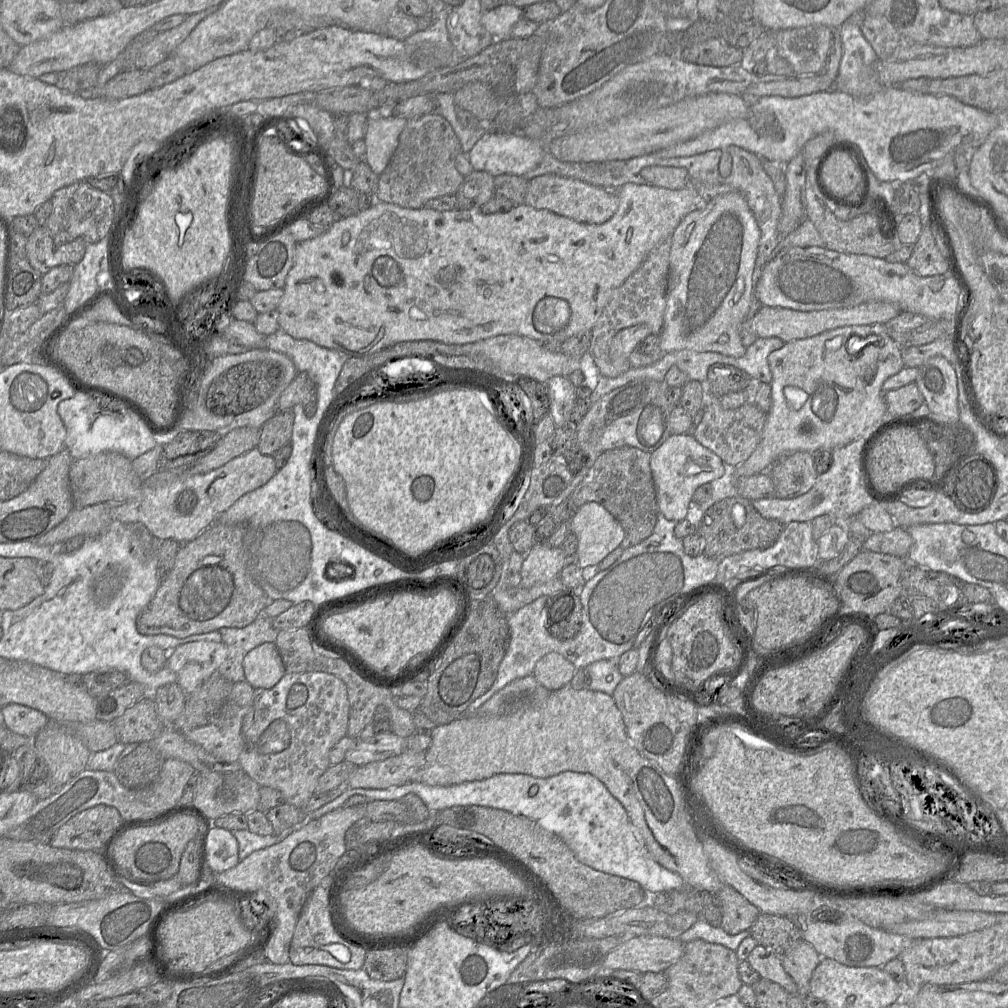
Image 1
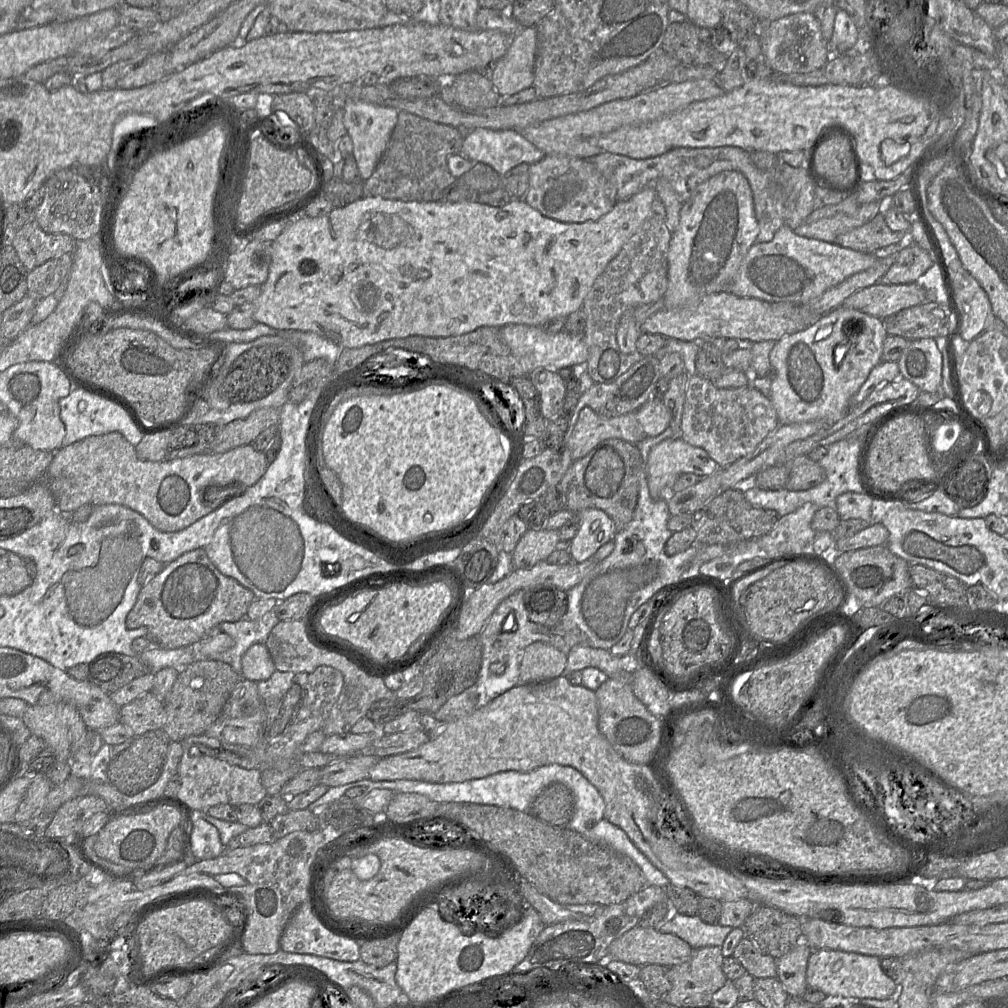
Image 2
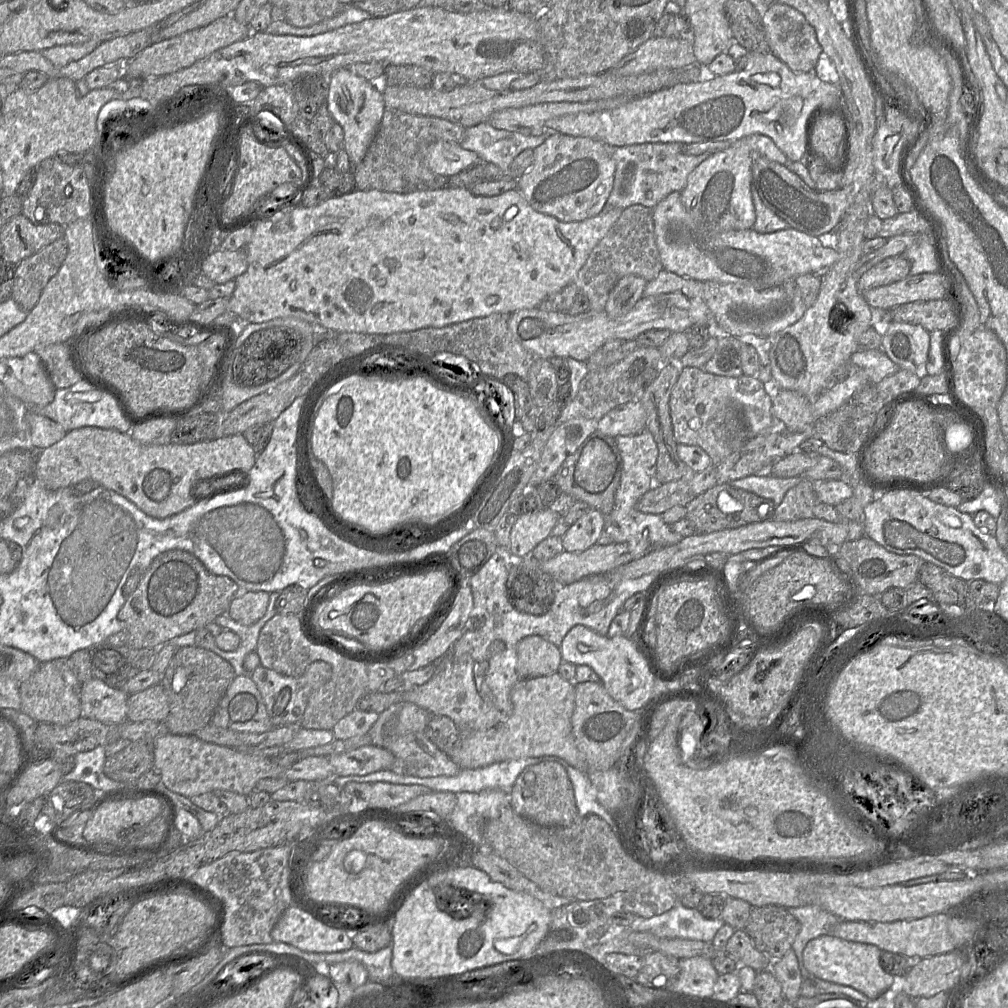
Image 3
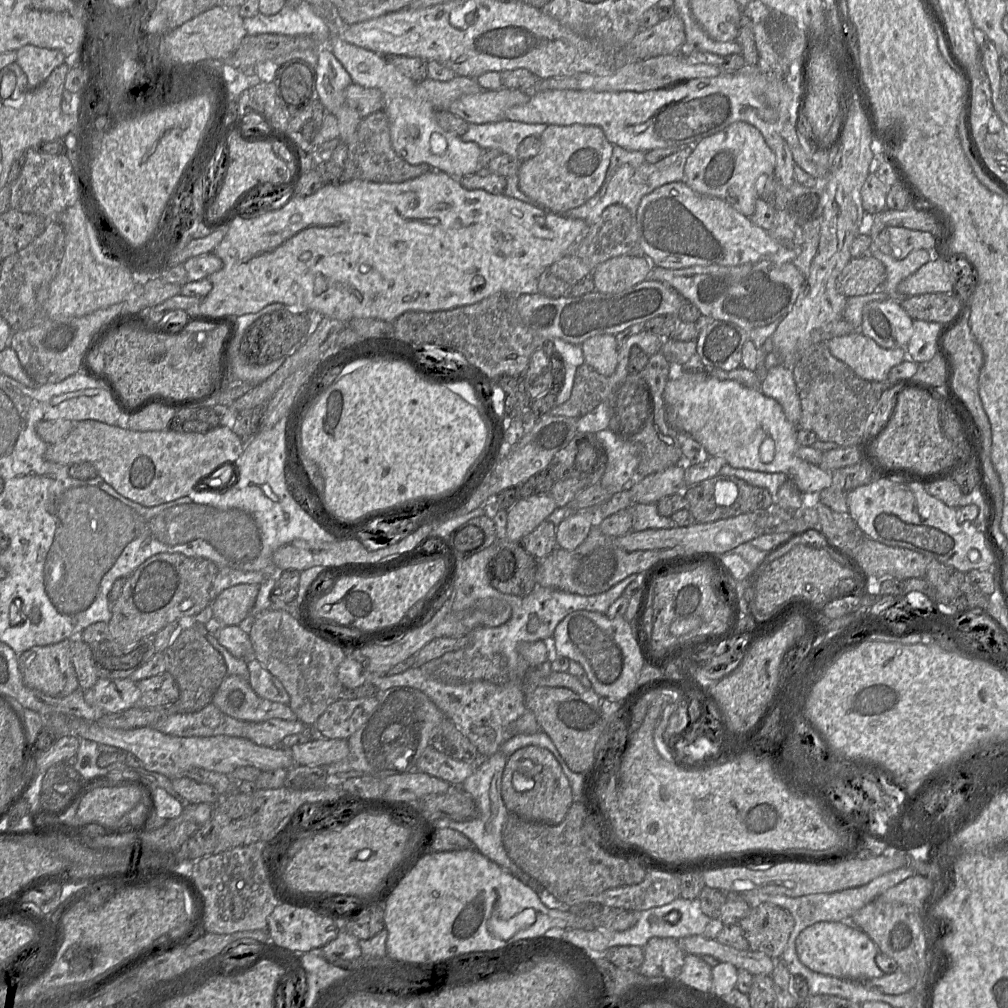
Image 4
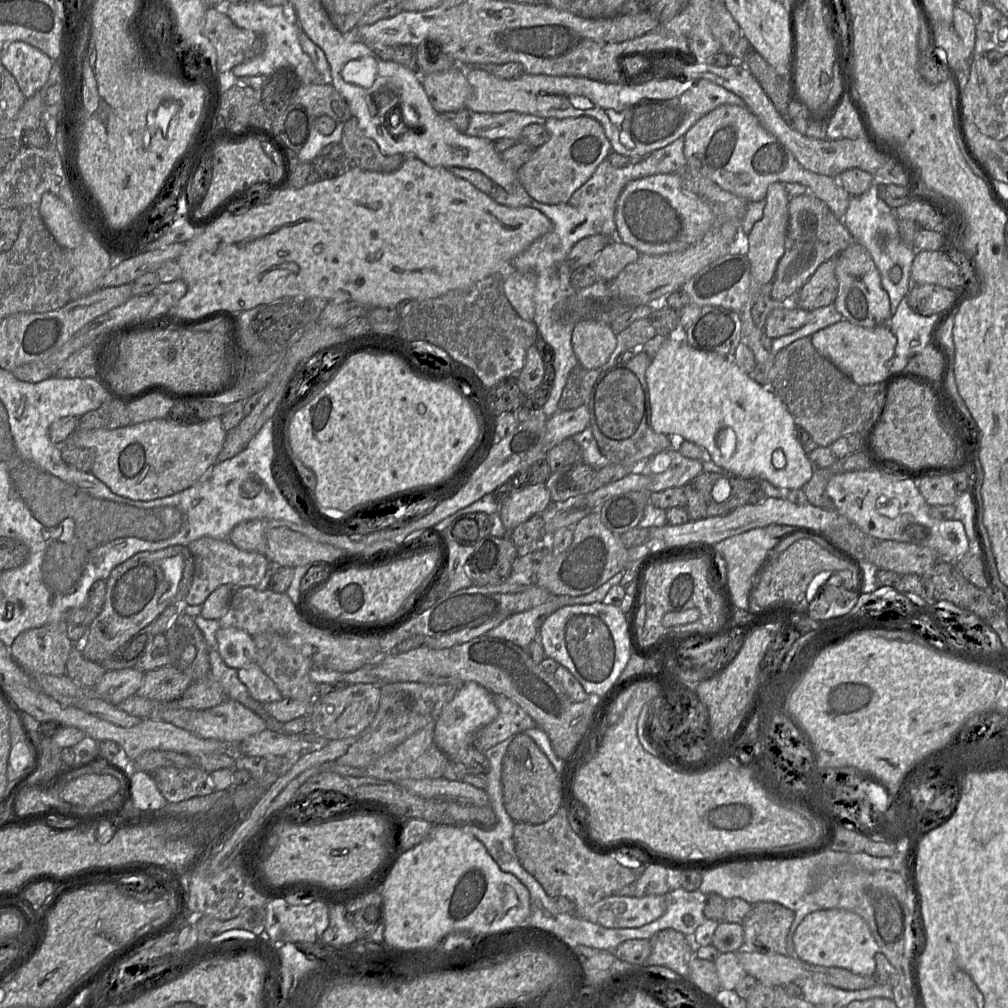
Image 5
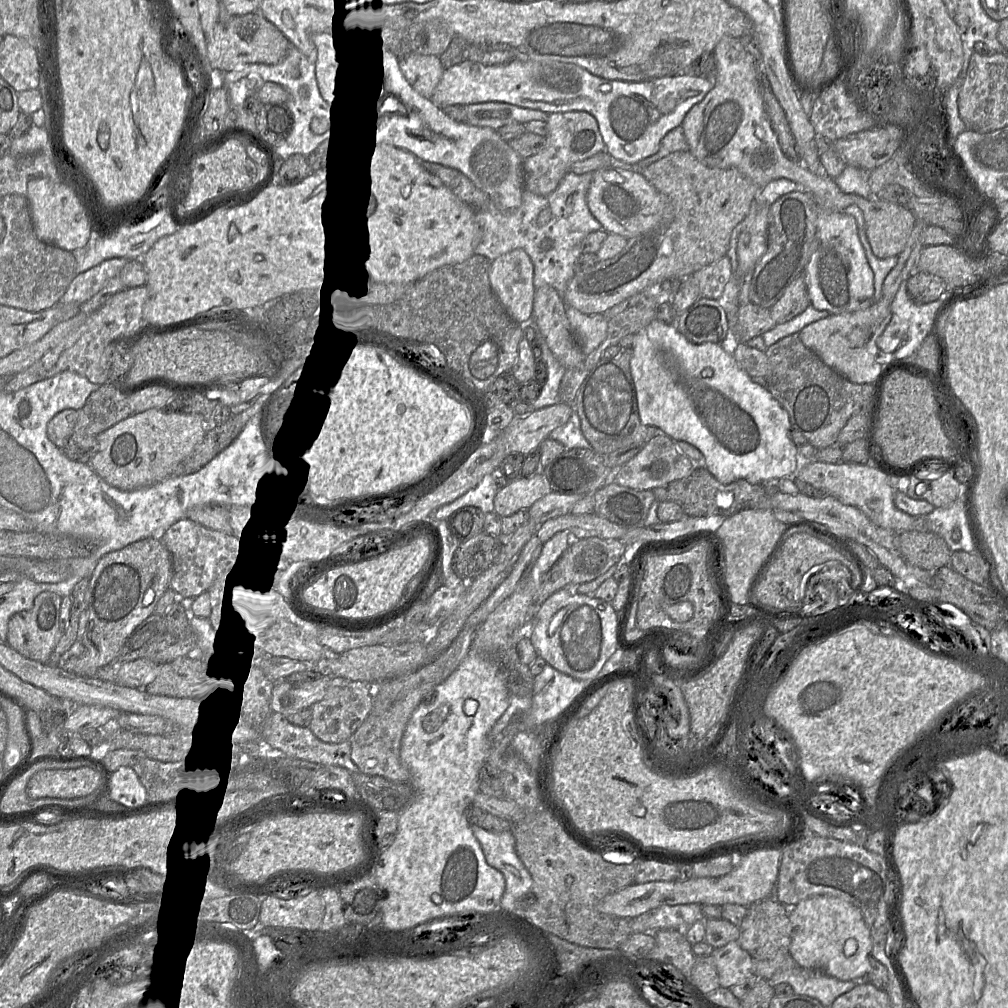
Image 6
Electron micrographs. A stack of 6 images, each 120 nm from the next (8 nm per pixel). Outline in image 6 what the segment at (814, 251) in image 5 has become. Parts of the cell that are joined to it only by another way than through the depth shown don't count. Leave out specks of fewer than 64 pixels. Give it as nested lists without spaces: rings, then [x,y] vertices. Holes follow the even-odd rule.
[[[805,190],[787,193],[769,206],[768,247],[751,273],[751,303],[771,308],[786,289],[804,273],[816,237],[819,210],[820,206],[814,196]]]

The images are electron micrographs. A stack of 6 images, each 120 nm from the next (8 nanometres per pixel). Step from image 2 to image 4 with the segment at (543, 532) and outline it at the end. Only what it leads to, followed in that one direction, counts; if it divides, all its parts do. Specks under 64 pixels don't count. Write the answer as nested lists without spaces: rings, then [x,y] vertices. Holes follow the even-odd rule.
[[[537,493],[519,500],[507,510],[506,539],[520,542],[525,535],[547,520],[556,508],[557,505],[550,493]]]

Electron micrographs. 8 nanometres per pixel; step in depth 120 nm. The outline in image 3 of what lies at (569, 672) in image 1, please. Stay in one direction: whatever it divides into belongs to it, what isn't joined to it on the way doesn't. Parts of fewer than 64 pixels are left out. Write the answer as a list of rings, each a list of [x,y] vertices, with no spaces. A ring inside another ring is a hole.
[[[526,636],[517,645],[517,673],[520,679],[556,673],[562,661],[560,649],[541,636]]]

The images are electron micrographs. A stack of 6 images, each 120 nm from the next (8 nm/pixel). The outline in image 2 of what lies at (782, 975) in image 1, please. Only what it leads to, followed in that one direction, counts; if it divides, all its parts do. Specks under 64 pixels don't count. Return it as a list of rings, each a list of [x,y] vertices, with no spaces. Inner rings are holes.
[[[748,937],[738,943],[732,956],[754,978],[777,977],[776,959],[762,953]]]

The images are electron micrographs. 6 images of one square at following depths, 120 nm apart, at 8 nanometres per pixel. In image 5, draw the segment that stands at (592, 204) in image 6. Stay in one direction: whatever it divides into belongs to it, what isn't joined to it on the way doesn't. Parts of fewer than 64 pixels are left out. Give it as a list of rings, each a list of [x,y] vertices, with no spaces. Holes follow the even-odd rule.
[[[658,174],[629,182],[615,207],[617,239],[636,249],[640,255],[659,256],[684,251],[701,240],[715,220],[710,204],[686,190],[678,174]]]

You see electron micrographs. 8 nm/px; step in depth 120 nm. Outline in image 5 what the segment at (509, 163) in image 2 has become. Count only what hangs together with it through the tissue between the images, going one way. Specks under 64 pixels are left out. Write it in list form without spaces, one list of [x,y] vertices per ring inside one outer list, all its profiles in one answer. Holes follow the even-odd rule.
[[[513,111],[503,113],[474,112],[470,114],[469,125],[464,133],[490,141],[509,138],[519,142],[520,134],[527,125],[544,125],[545,120],[542,117]]]

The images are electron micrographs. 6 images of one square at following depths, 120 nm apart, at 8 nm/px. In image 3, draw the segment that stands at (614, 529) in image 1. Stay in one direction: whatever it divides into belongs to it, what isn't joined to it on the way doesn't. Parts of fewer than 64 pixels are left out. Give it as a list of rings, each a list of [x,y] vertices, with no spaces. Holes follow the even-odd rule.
[[[590,509],[574,524],[568,527],[562,539],[567,552],[584,551],[597,543],[605,527],[605,516],[595,509]]]

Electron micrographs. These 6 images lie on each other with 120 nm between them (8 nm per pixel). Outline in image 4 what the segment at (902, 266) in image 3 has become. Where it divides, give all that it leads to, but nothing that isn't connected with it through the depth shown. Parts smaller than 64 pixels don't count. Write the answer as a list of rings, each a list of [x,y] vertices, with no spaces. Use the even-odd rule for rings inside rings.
[[[855,257],[838,277],[837,289],[846,297],[863,296],[881,289],[886,277],[886,268],[877,258]]]

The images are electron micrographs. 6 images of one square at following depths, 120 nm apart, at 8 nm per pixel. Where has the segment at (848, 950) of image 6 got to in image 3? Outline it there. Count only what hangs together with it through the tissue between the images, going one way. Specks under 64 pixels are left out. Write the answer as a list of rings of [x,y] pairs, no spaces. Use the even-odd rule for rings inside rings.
[[[822,935],[806,944],[802,956],[805,968],[814,976],[852,987],[869,999],[876,999],[889,988],[895,988],[897,981],[897,977],[887,973],[881,966],[881,953],[882,950],[873,944],[848,941],[833,935]]]

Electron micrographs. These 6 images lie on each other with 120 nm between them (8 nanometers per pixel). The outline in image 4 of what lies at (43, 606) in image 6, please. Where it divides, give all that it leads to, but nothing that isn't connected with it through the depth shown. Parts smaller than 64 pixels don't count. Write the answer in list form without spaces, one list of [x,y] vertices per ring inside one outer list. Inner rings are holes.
[[[74,639],[22,652],[18,664],[25,685],[50,696],[66,696],[79,689],[72,663]]]

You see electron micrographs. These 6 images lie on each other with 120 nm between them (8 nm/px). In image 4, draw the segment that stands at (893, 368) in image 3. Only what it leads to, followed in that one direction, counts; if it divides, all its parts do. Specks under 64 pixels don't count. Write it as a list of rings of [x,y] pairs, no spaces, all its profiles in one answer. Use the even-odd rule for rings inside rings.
[[[860,331],[834,337],[826,345],[856,375],[873,382],[889,382],[891,368],[908,358],[903,348],[883,348]]]

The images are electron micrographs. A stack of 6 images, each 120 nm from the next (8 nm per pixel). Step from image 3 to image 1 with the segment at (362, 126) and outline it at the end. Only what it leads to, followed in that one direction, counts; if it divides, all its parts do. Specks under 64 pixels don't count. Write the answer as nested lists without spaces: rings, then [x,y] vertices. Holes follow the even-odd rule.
[[[369,114],[363,138],[364,160],[376,175],[380,175],[395,152],[407,120],[392,114]]]

